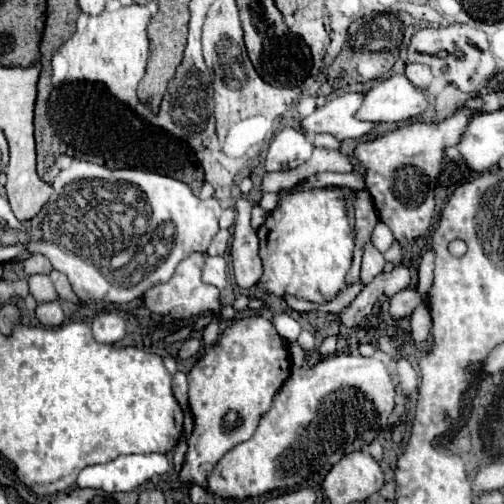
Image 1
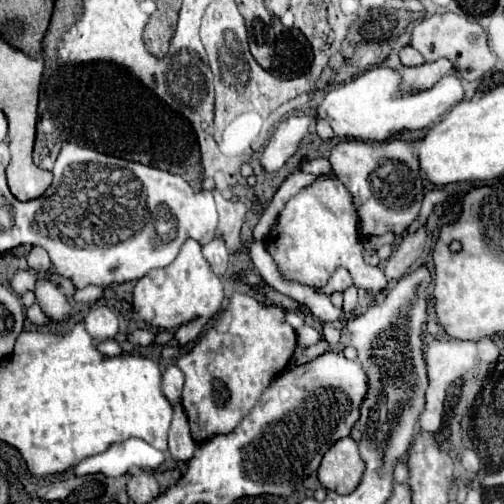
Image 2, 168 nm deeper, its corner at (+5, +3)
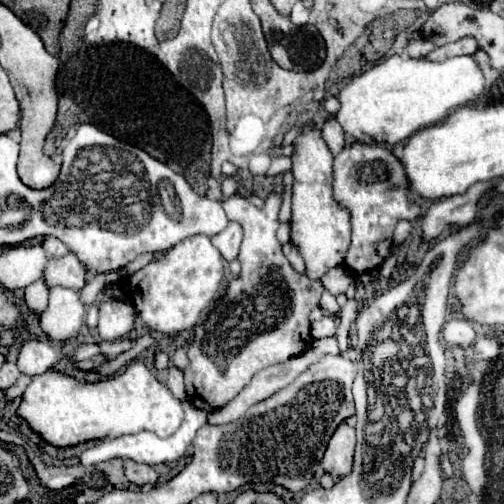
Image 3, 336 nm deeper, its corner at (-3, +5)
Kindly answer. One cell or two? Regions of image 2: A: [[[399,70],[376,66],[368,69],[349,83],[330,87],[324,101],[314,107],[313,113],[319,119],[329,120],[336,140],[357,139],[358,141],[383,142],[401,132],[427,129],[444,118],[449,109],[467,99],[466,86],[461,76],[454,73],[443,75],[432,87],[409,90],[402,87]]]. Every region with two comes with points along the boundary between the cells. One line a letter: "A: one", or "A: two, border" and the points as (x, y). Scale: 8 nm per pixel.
A: one

